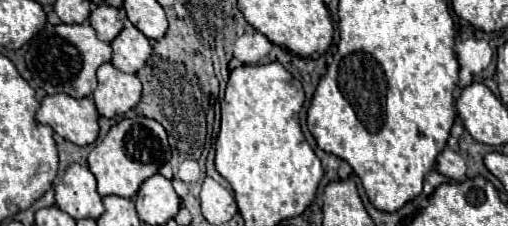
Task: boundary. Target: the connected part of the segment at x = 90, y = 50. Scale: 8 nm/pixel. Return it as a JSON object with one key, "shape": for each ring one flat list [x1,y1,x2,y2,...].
{"shape":[[46,24,28,44,26,52,26,66,32,72,32,80,38,88,42,88,46,94,58,94,64,92,72,98,86,98,96,90,96,70,100,64,108,62,112,54,112,48,108,42,98,40,94,28,90,24,58,24,50,26]]}

